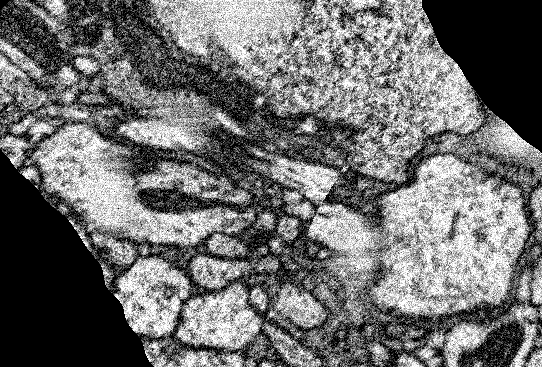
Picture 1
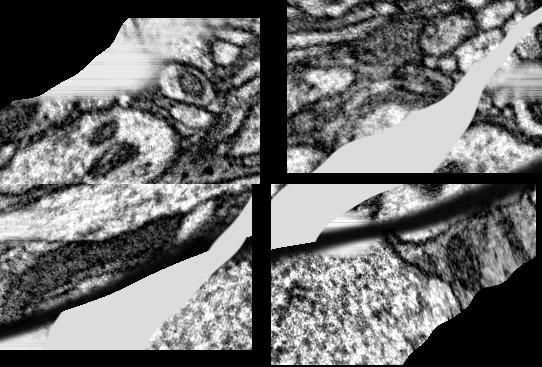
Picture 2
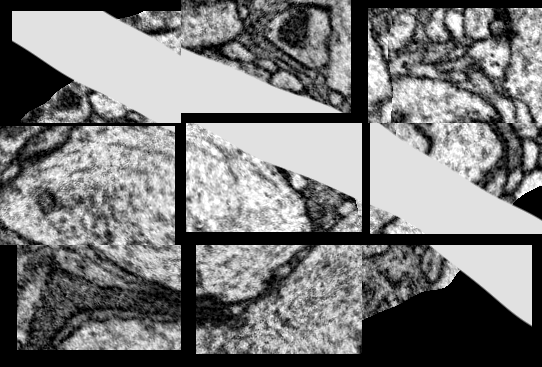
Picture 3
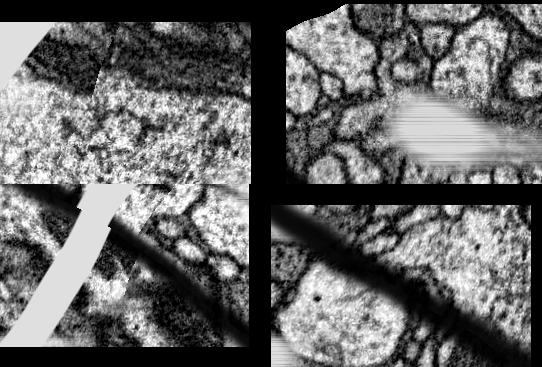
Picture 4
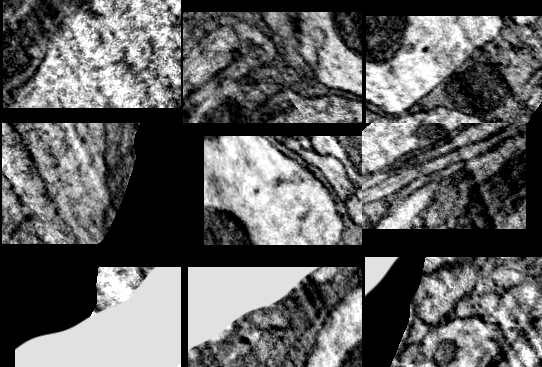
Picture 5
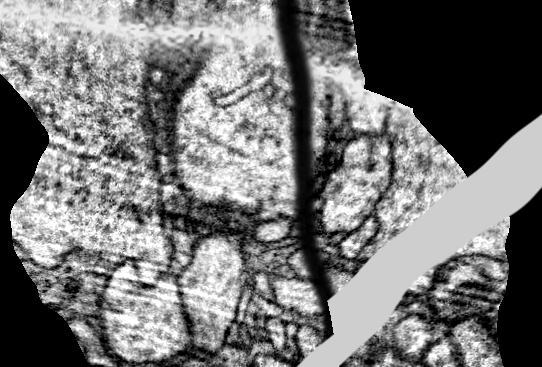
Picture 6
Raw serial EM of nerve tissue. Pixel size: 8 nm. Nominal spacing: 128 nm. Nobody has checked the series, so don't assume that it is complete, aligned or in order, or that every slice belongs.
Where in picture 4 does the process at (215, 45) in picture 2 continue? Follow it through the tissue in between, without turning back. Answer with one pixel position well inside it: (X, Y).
(226, 270)

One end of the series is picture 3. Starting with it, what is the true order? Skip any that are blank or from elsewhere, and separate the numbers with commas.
3, 6, 4, 1, 2, 5

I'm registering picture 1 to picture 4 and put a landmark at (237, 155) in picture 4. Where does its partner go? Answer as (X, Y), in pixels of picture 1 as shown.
(408, 136)

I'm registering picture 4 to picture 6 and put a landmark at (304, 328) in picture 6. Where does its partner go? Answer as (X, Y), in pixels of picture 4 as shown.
(379, 218)

